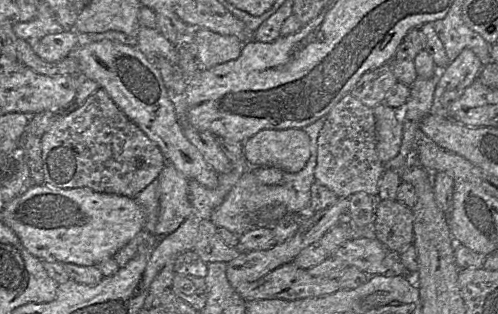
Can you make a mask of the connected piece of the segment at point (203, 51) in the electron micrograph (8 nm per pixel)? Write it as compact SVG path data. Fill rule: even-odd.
M194 28L195 56L202 68L237 59L243 49L243 42L233 35L221 35L203 28Z

